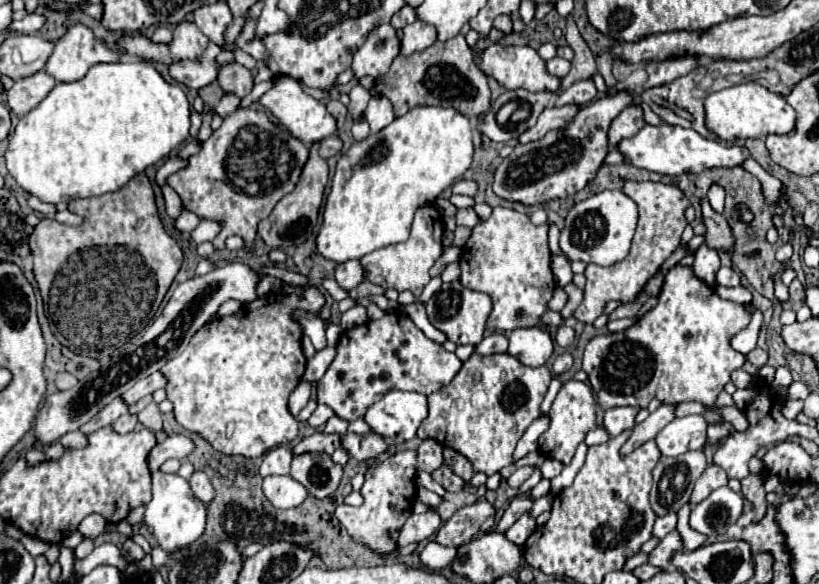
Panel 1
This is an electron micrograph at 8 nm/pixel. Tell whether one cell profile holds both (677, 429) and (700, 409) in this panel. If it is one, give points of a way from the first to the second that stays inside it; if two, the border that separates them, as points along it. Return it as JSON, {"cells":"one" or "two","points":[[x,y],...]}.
{"cells":"two","points":[[676,418],[681,418],[692,414],[703,416]]}

